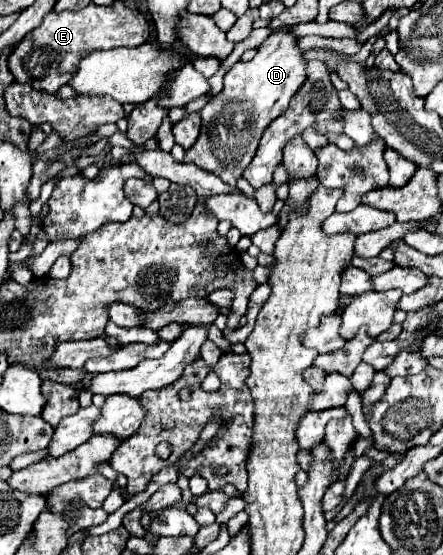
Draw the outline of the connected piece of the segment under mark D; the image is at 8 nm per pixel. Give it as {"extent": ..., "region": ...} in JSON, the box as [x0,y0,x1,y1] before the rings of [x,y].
{"extent":[183,32,305,188],"region":[[[289,32],[271,34],[251,62],[239,60],[227,74],[223,90],[199,112],[203,118],[201,134],[193,148],[185,152],[183,162],[195,164],[205,172],[217,174],[225,184],[237,188],[237,180],[255,156],[263,130],[287,110],[289,100],[305,82],[303,52],[295,48],[295,36]]]}

